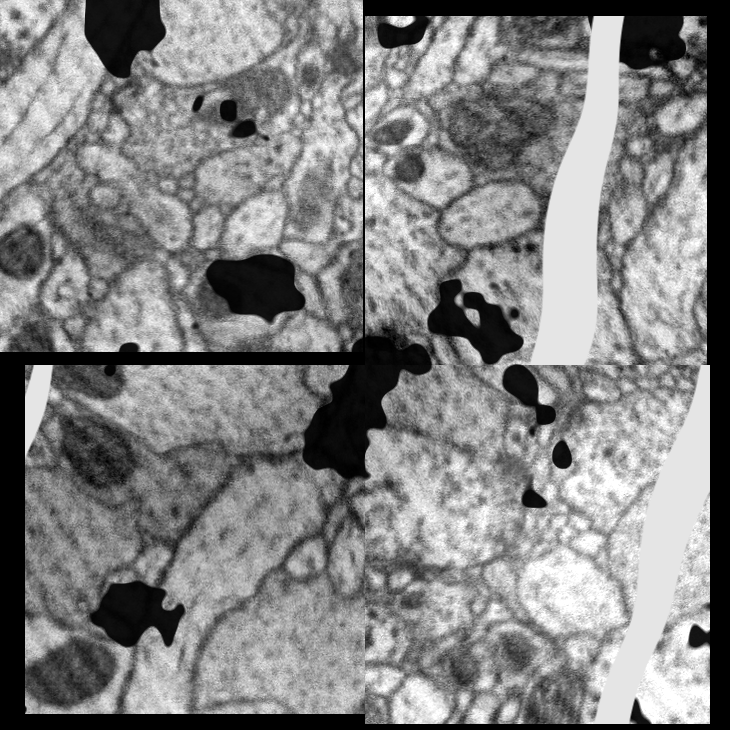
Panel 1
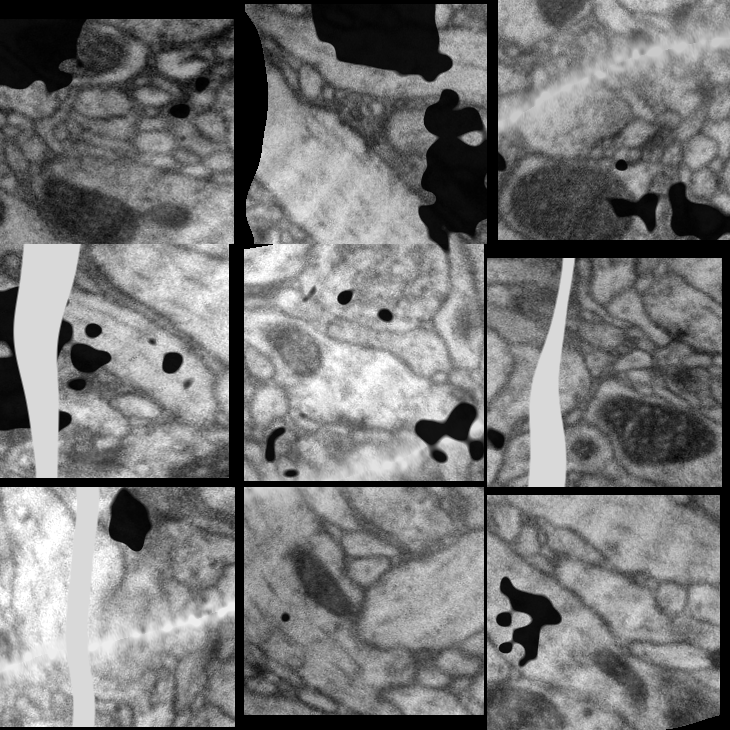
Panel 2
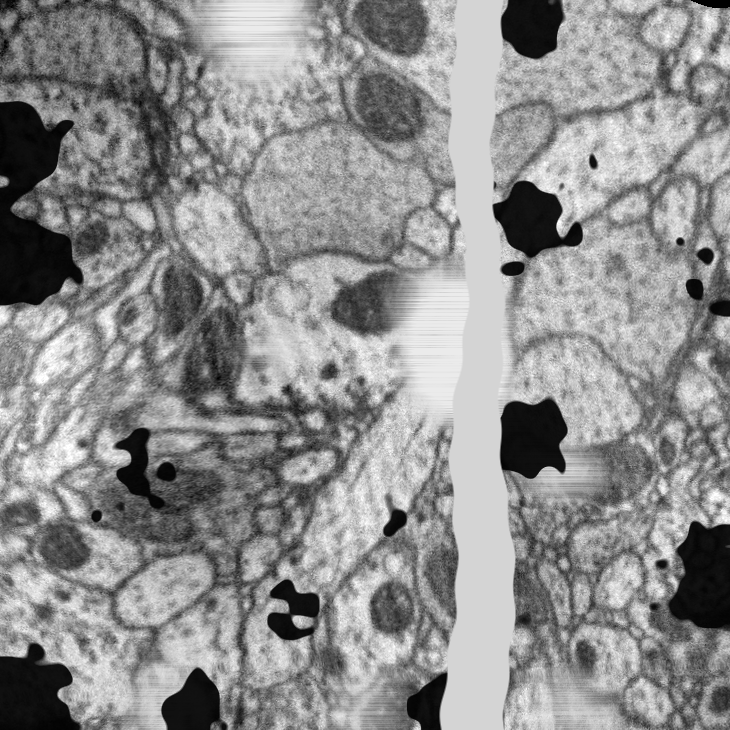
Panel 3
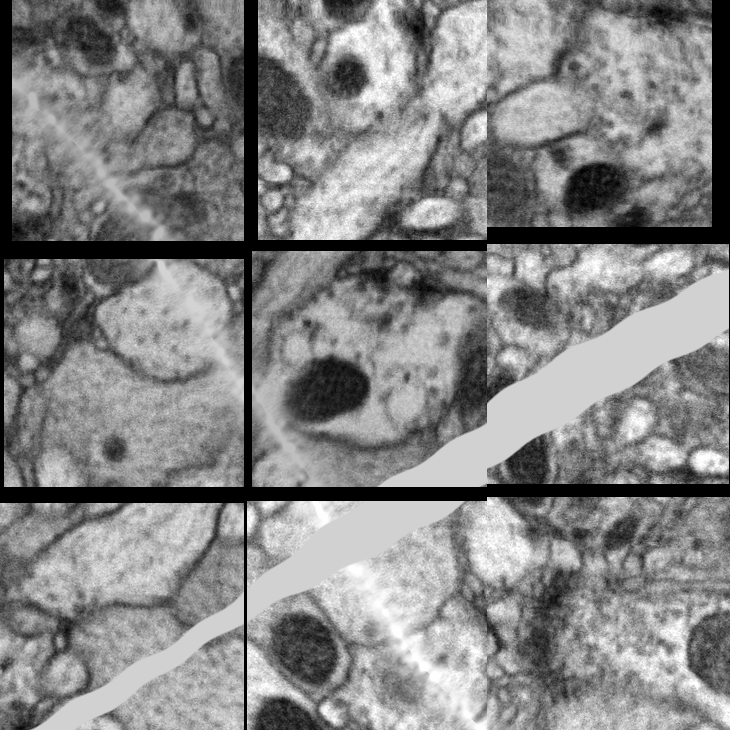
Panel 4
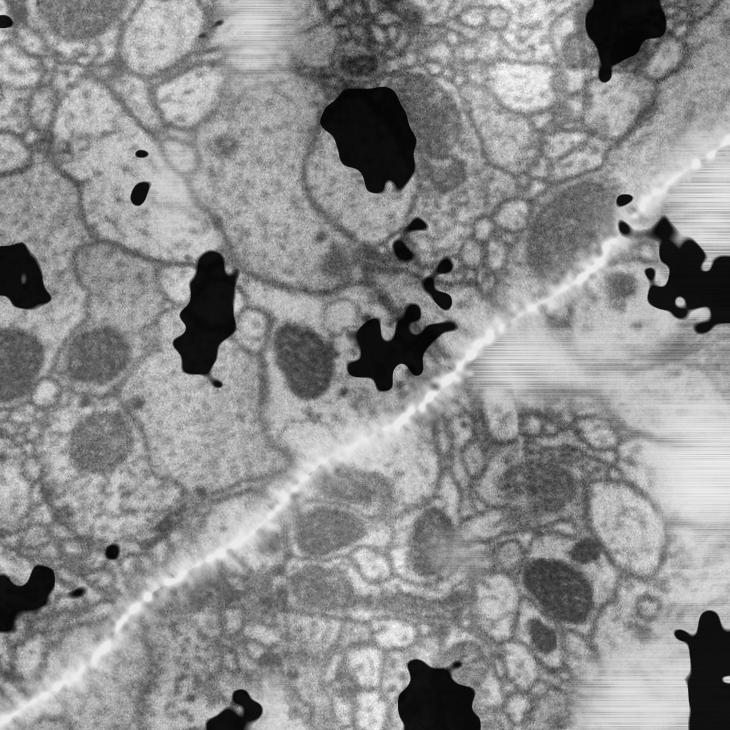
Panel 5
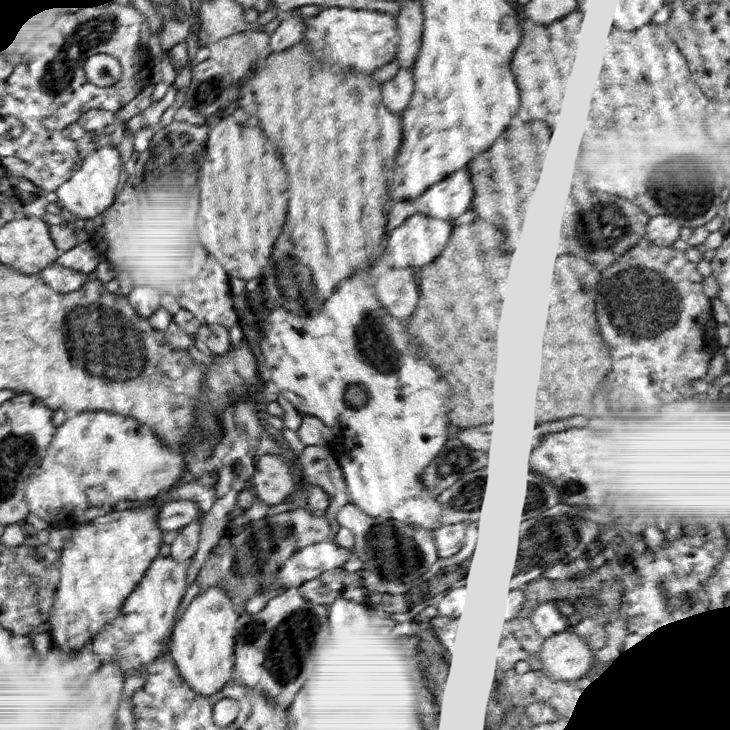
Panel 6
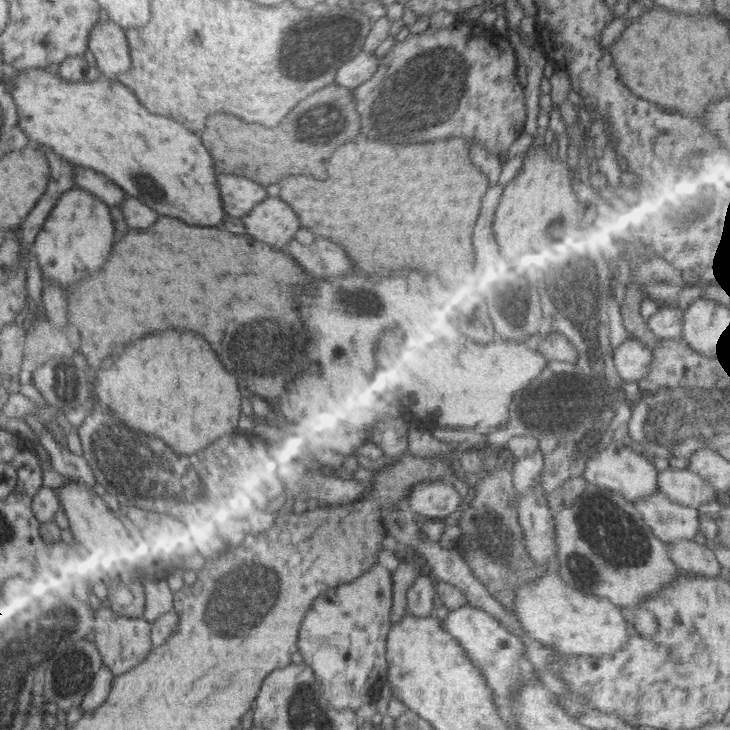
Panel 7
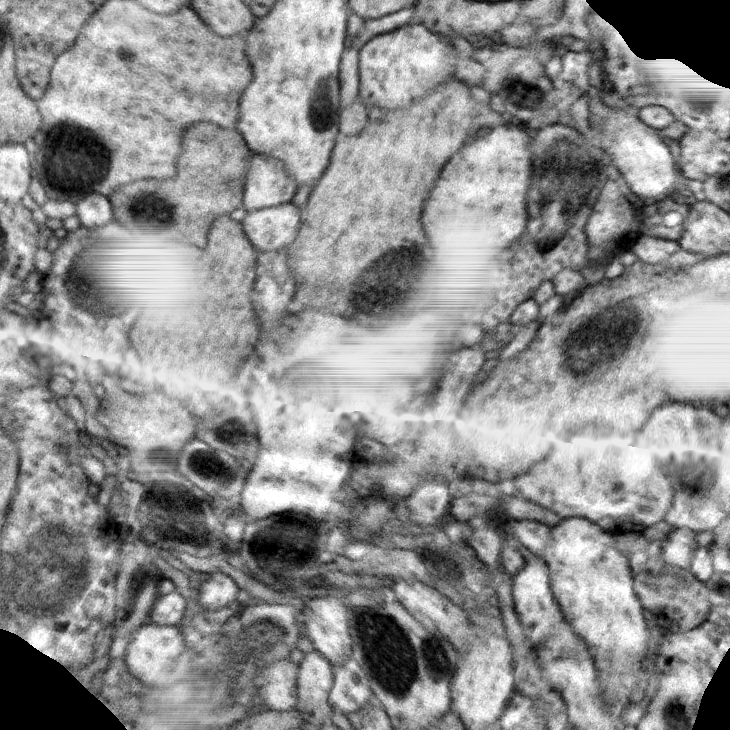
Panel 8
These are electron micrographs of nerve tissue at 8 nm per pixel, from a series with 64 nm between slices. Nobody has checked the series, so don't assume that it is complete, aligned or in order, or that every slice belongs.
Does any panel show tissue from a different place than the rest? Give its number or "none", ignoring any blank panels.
2

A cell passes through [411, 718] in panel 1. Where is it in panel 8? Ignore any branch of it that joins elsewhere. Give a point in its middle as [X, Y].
[220, 590]

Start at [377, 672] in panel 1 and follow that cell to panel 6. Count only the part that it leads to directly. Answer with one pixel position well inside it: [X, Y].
[548, 621]

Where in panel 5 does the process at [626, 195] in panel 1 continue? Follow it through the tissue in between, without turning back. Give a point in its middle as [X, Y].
[596, 429]

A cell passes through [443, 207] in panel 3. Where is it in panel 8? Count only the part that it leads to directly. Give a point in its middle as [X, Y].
[269, 183]

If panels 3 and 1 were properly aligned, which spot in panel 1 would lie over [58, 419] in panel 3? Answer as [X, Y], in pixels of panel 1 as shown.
[421, 54]

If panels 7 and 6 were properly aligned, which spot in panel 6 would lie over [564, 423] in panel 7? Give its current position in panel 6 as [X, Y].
[379, 570]

